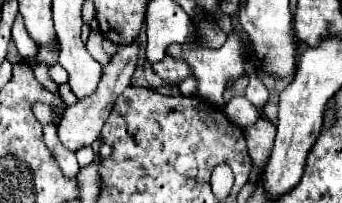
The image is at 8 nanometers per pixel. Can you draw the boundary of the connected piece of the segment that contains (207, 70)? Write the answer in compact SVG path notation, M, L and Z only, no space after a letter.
M233 31L225 45L217 51L213 49L205 49L195 41L183 43L183 45L169 45L167 47L167 55L179 61L185 61L191 67L191 77L197 79L197 95L205 101L209 101L211 105L217 105L219 109L225 105L223 101L223 91L225 91L225 83L227 79L239 79L245 75L243 71L243 53L245 53L245 45L241 41L241 35L237 31Z

